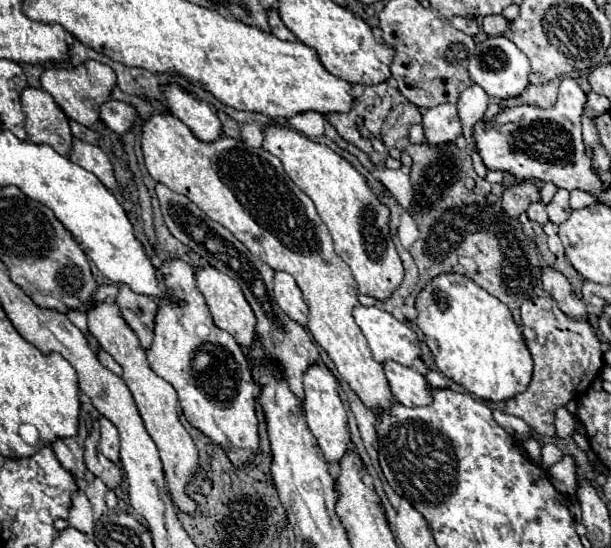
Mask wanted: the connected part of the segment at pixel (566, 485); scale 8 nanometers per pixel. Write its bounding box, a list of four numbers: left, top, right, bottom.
[548,456,576,498]

